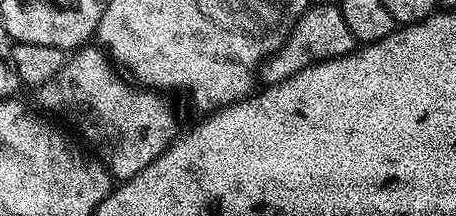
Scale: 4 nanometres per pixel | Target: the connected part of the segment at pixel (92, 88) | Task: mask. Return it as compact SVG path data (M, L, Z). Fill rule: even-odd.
M92 47L73 51L64 68L58 70L50 82L35 89L35 103L45 113L57 112L65 116L96 147L94 152L100 163L117 181L123 182L146 170L150 162L167 150L178 134L176 120L171 110L156 97L159 95L136 86L130 88L108 66L110 62L105 53Z

